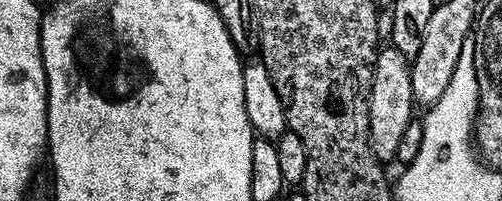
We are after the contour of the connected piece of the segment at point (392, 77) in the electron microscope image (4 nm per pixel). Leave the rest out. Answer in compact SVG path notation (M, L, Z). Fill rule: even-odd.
M394 47L380 48L373 67L373 87L369 91L369 143L378 161L395 161L397 143L401 143L401 135L405 135L405 127L409 127L416 116L415 112L417 106L409 59Z

